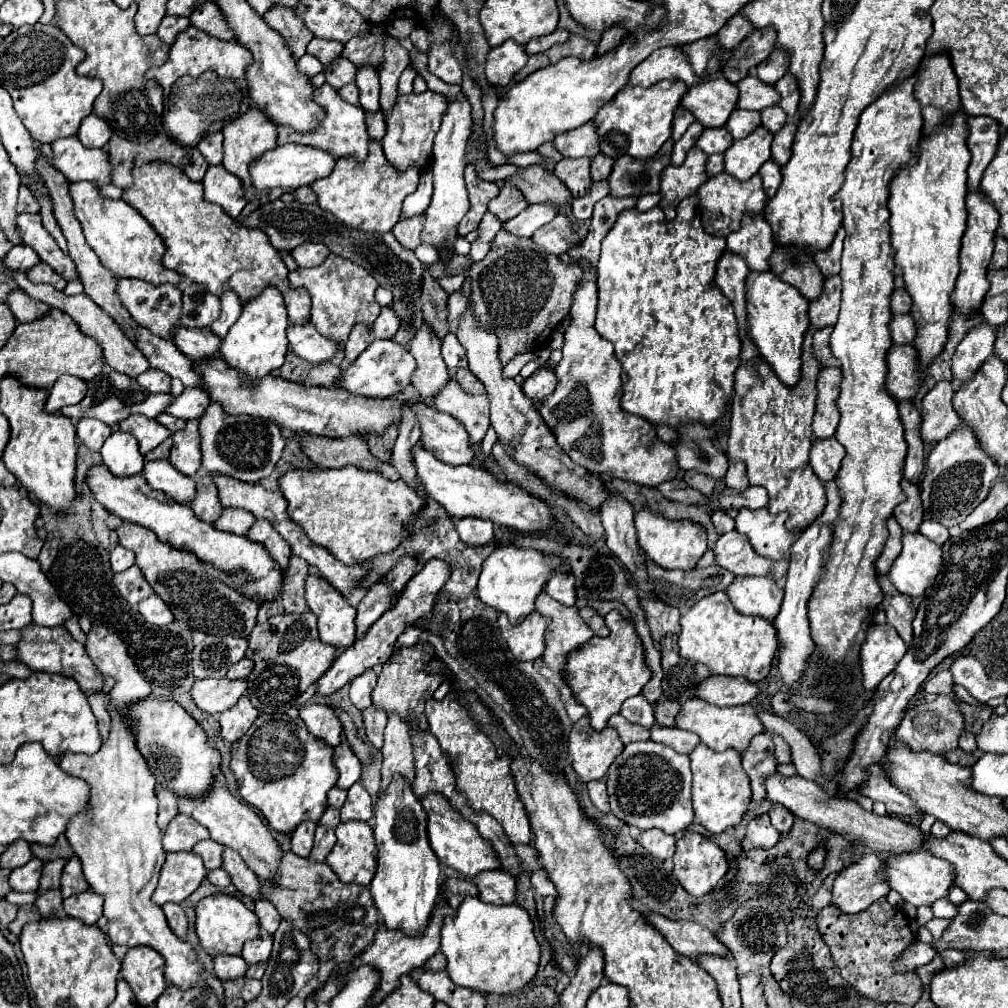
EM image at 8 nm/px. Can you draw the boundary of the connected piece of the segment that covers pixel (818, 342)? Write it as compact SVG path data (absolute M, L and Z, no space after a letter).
M824 327L824 329L816 329L814 333L814 343L812 343L812 351L814 357L820 361L822 367L838 367L838 359L832 355L828 339L830 339L832 327Z

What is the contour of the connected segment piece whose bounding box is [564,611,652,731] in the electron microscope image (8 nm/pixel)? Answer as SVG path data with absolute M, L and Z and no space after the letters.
M610 611L606 617L606 627L610 629L608 637L592 637L578 651L570 651L564 663L564 683L570 687L574 699L582 703L588 711L590 727L602 731L606 721L620 711L620 705L642 691L650 681L652 673L644 663L644 649L634 625L624 619L618 611Z

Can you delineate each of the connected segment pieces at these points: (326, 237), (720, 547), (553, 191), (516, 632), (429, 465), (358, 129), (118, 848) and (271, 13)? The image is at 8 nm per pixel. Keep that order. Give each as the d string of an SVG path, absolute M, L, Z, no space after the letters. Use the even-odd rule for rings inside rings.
M280 199L258 207L244 219L238 219L240 225L248 229L264 229L270 243L278 251L290 251L302 243L324 243L332 253L364 267L382 287L390 289L394 295L394 313L400 321L400 327L394 335L394 341L400 345L408 345L418 329L422 329L422 301L420 301L420 287L422 287L422 263L416 259L414 251L402 247L392 233L362 233L354 229L346 229L342 223L336 221L332 213L318 209L318 205L304 205L298 201L284 203Z
M738 531L720 535L712 551L716 557L716 565L730 569L734 575L764 575L770 579L780 579L786 575L788 569L786 559L772 561L758 555L748 545L746 535L740 535Z
M540 165L520 167L518 173L504 179L504 183L514 185L516 189L520 189L528 203L550 201L558 209L558 207L566 205L568 201L572 201L572 195L564 187L564 183Z
M530 613L520 625L510 625L506 615L498 617L498 625L502 629L502 637L506 639L510 651L518 661L534 661L542 657L546 645L544 645L544 633L550 621L542 617L540 613Z
M420 443L412 449L414 463L418 469L418 481L426 489L426 495L438 501L450 517L484 517L496 525L504 525L524 533L546 533L552 529L554 519L548 505L520 489L518 485L500 481L490 471L472 465L446 465L430 455Z
M324 83L322 87L316 89L314 101L326 109L326 119L322 121L322 125L318 125L312 133L306 133L306 135L294 133L292 129L278 127L278 145L284 145L284 143L302 143L302 145L310 145L310 147L318 147L322 151L328 151L336 159L354 157L358 163L362 163L364 157L368 155L368 143L370 143L366 121L364 121L364 117L366 117L364 109L362 107L354 107L354 105L342 101L338 91L332 89L328 83Z
M92 625L86 639L86 651L98 671L114 679L114 687L108 693L108 711L112 717L112 729L98 753L62 753L58 765L72 777L80 777L90 787L88 811L74 815L66 825L66 839L74 853L82 861L82 871L90 889L104 897L104 917L108 919L108 939L116 945L136 947L148 945L156 949L166 961L166 979L180 989L190 985L206 985L200 977L202 963L196 957L190 943L178 939L158 905L150 897L138 897L150 883L150 895L156 889L158 873L166 853L162 851L162 831L156 825L156 777L150 773L146 759L136 747L130 709L134 703L150 697L150 685L138 673L134 661L128 655L126 645L114 635L112 629Z
M276 3L264 13L262 19L272 29L284 35L296 59L300 59L306 53L306 45L312 41L314 35L310 33L310 29L306 29L306 25L302 25L302 21L298 21L298 13L294 13L294 9Z

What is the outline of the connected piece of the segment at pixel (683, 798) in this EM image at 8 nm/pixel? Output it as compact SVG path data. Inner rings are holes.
M636 741L624 747L608 769L606 777L612 813L626 825L640 829L662 829L664 833L680 833L694 821L690 801L690 759L674 753L670 747L654 741Z

